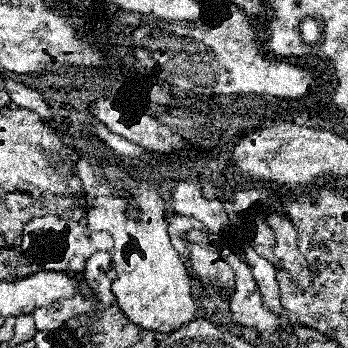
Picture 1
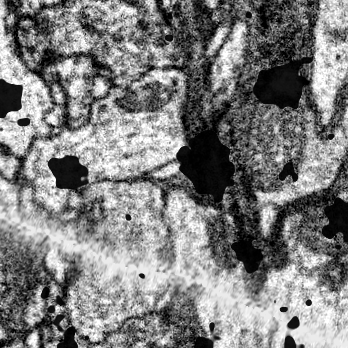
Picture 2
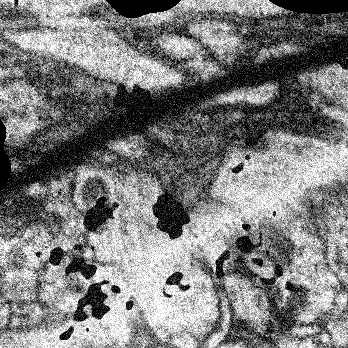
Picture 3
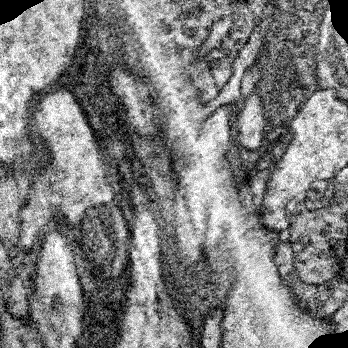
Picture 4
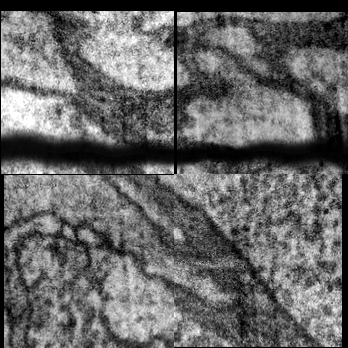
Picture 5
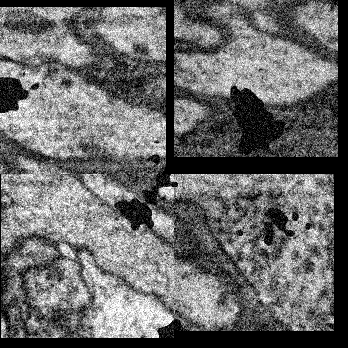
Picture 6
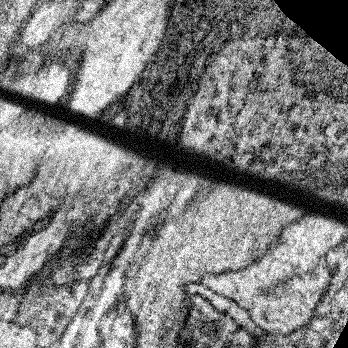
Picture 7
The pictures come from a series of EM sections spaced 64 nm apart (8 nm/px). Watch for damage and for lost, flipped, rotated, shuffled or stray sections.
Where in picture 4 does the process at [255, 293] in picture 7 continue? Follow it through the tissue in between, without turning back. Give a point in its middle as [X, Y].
[325, 138]

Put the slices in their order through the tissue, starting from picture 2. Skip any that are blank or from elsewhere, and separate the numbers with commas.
2, 3, 1, 4, 5, 6, 7

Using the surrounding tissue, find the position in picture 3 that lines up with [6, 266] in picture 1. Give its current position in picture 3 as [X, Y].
[21, 312]

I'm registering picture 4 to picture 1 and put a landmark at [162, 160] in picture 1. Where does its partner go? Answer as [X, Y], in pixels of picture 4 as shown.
[206, 211]

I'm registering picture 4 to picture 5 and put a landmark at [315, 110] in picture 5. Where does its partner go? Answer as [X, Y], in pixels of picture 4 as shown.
[32, 93]

